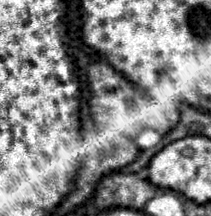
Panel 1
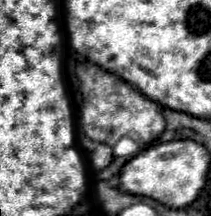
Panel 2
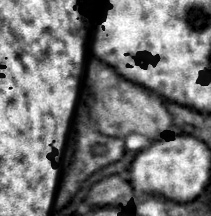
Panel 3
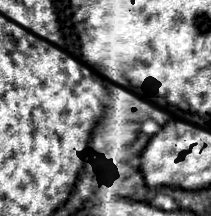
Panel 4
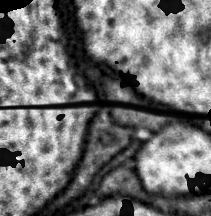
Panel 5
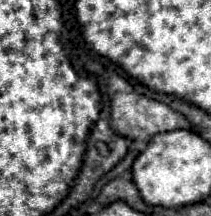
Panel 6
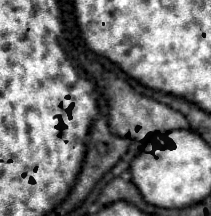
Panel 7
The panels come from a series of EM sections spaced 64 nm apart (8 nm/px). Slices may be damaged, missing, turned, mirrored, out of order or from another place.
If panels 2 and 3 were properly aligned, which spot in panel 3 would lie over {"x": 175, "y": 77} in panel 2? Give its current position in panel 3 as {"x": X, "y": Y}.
{"x": 183, "y": 71}

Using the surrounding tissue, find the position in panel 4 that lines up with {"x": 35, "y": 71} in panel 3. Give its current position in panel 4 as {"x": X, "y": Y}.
{"x": 25, "y": 67}

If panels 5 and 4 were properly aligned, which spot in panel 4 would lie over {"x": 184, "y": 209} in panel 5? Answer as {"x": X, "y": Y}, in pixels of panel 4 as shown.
{"x": 187, "y": 205}

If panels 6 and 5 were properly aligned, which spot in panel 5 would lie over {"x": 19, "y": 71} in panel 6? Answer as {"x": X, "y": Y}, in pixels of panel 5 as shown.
{"x": 18, "y": 77}

